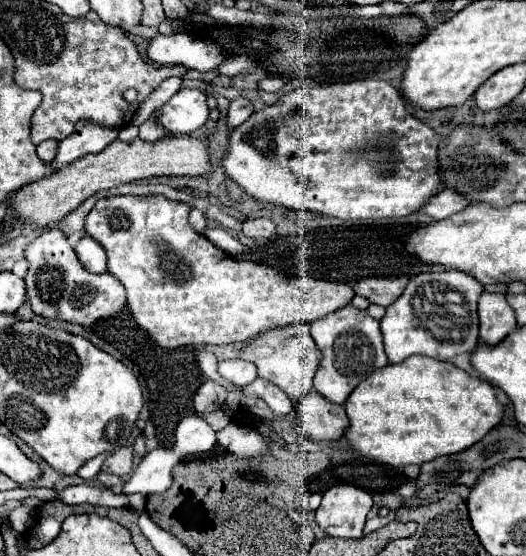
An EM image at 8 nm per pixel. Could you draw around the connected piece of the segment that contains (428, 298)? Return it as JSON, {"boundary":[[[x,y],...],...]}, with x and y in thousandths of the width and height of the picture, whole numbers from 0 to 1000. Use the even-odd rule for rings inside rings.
{"boundary":[[[833,487],[783,498],[764,534],[757,534],[757,541],[734,556],[734,567],[722,577],[741,653],[760,653],[779,638],[810,638],[837,649],[856,649],[875,635],[897,635],[909,621],[905,545],[913,531],[916,513],[886,491]],[[856,527],[878,531],[878,545],[859,545]]]}

